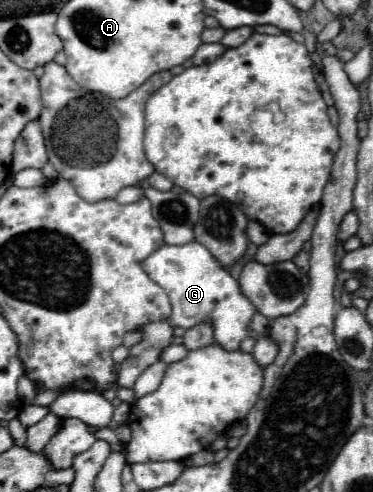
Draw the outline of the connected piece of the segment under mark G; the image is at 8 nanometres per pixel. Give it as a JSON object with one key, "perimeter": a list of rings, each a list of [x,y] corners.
{"perimeter":[[[196,241],[186,245],[162,245],[142,261],[142,269],[168,293],[172,303],[172,325],[190,329],[208,319],[214,323],[214,341],[228,351],[238,349],[246,335],[254,335],[248,325],[256,309],[252,309],[252,303],[242,295],[238,283],[208,249],[204,249],[204,245]]]}

